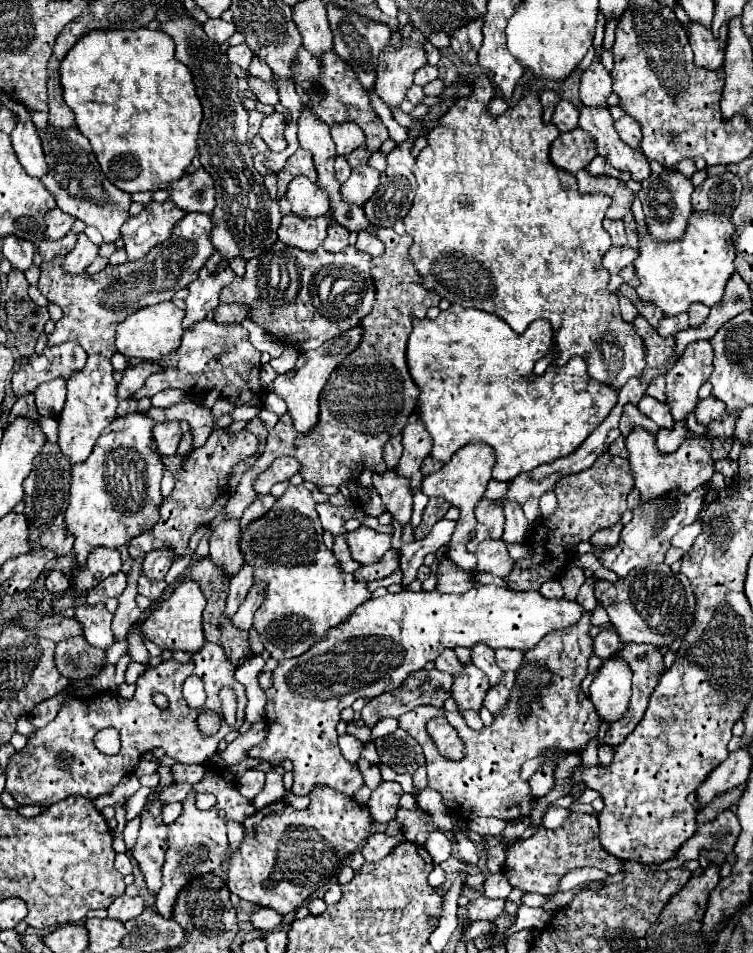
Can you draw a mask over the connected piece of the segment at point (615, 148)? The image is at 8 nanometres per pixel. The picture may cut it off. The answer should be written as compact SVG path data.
M581 106L579 114L579 128L593 136L595 150L599 156L607 158L613 168L629 172L635 182L643 182L647 180L647 176L651 176L647 156L643 156L639 148L633 150L623 144L623 140L613 128L613 118L607 108Z

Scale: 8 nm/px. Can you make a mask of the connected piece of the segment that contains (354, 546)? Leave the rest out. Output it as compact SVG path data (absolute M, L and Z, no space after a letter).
M359 526L355 532L347 534L347 544L353 560L357 560L361 566L367 566L377 562L391 548L391 538L389 534L381 534L367 526Z

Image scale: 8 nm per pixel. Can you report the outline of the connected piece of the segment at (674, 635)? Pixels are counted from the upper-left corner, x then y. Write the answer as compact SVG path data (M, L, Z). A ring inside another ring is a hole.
M655 564L639 572L629 572L621 582L595 582L595 598L605 606L615 632L623 644L655 644L671 646L677 638L685 638L687 628L695 620L697 600L687 576L673 574L667 564Z

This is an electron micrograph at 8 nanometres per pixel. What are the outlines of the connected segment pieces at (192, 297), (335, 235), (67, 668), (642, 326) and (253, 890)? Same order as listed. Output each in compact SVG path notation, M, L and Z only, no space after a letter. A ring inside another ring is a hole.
M213 252L205 266L199 272L199 280L191 282L187 286L189 296L185 300L185 320L183 326L189 328L195 322L203 320L209 310L219 306L219 294L221 290L231 284L235 278L233 270L229 268L229 260L223 260L219 252Z
M333 222L327 230L327 238L323 240L323 248L327 248L327 252L341 252L347 244L349 244L349 230Z
M77 636L57 644L55 666L63 676L75 682L81 678L95 676L103 668L103 656L105 656L105 650L95 648L87 644L83 636Z
M637 316L633 320L633 326L635 326L637 334L645 342L645 348L647 348L647 366L663 368L675 356L675 340L671 336L669 338L661 338L655 332L655 328L649 326L649 322L643 316Z
M317 784L313 790L313 802L307 810L295 810L293 806L279 800L249 816L243 822L243 828L245 836L241 850L237 854L231 854L231 866L227 872L229 890L235 892L239 898L273 908L279 914L287 914L305 904L305 900L313 892L325 888L337 876L337 872L341 872L341 866L349 858L349 854L355 852L357 846L369 838L371 814L363 804L357 804L349 796Z

